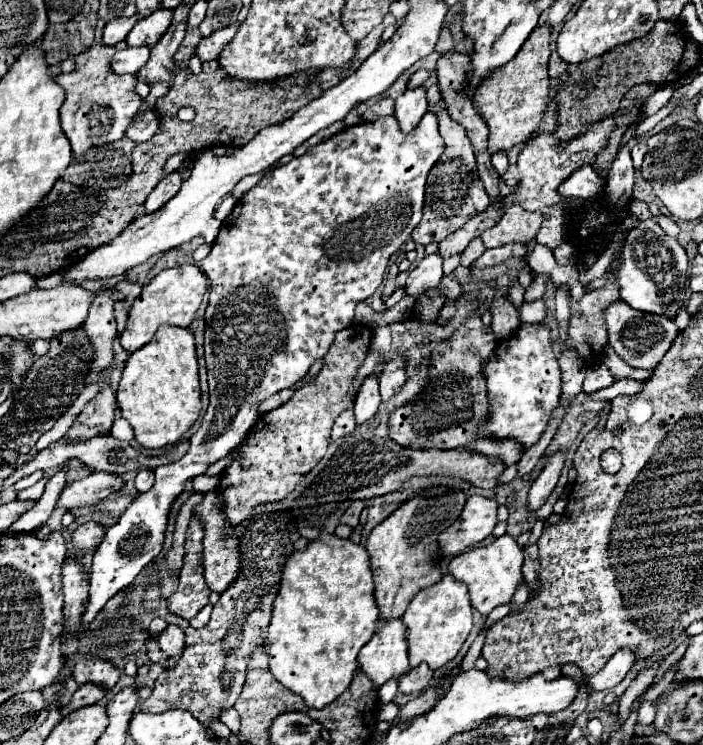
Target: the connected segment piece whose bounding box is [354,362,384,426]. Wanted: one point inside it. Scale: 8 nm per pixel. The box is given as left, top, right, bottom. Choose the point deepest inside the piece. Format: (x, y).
(367, 402)

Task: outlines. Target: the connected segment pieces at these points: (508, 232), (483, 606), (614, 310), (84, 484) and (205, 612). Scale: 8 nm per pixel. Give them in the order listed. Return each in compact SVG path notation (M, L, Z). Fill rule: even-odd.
M512 206L500 218L500 222L482 234L486 248L500 248L510 242L530 244L542 226L542 214Z
M508 534L496 538L492 544L470 548L458 556L454 556L448 564L448 572L468 586L468 594L472 600L472 608L476 608L480 614L490 614L496 606L506 604L512 600L514 590L518 582L522 580L522 548L516 544L516 540Z
M622 300L612 302L606 308L604 322L608 328L608 342L616 350L616 354L632 368L652 370L662 356L668 352L672 340L678 336L678 328L672 318L662 318L660 314L646 314L626 306Z
M92 472L90 476L78 482L66 484L66 488L58 496L56 508L74 512L86 506L94 506L120 488L122 488L122 480L118 476L108 474L108 472Z
M208 604L202 608L199 613L189 621L190 625L194 628L203 628L209 621L212 612L212 605Z

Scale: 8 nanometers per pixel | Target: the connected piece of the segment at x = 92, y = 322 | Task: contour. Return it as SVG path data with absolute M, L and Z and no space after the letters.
M104 286L96 292L94 302L90 304L90 314L86 320L86 334L94 346L92 370L86 382L94 382L96 374L104 370L112 362L112 340L116 336L116 320L114 320L114 294L116 286Z

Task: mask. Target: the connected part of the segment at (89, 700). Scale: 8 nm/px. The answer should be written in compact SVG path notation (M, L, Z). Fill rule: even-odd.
M94 682L80 684L78 690L74 692L70 704L62 706L62 714L70 714L72 710L78 710L78 708L84 708L84 706L92 706L104 696L106 696L106 690L102 690L102 686L94 686Z

